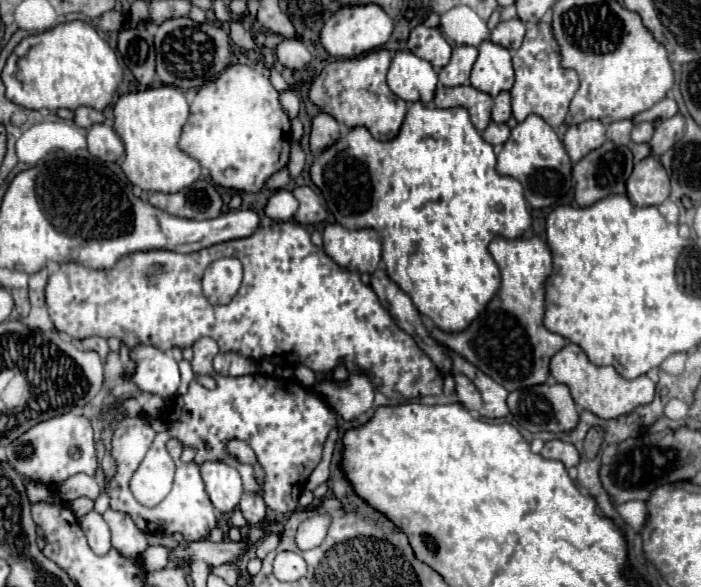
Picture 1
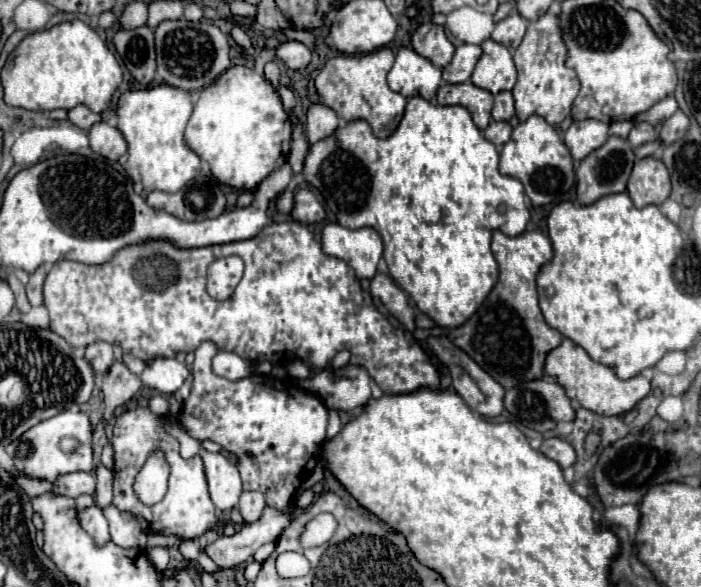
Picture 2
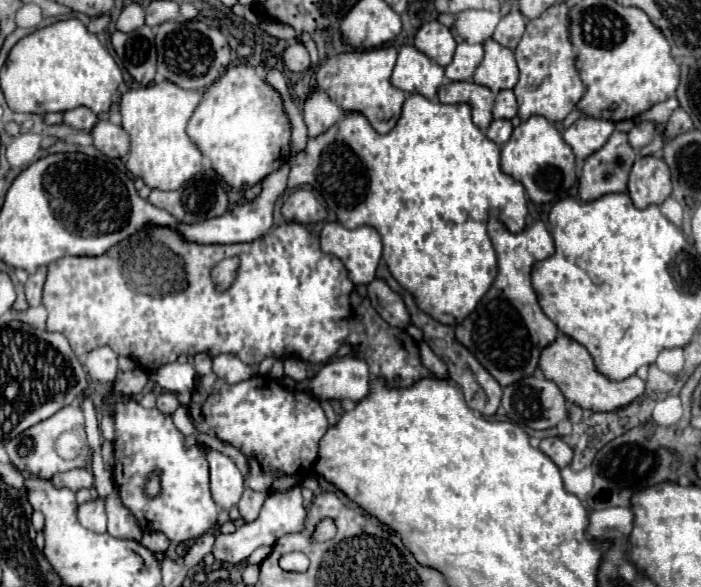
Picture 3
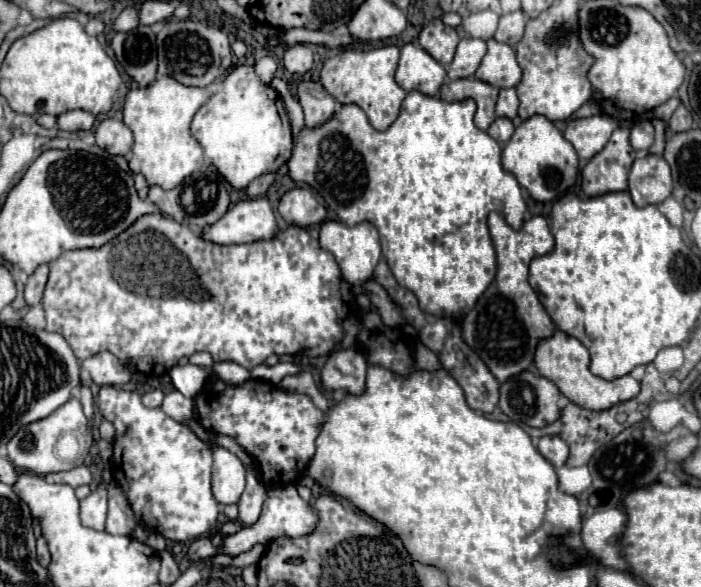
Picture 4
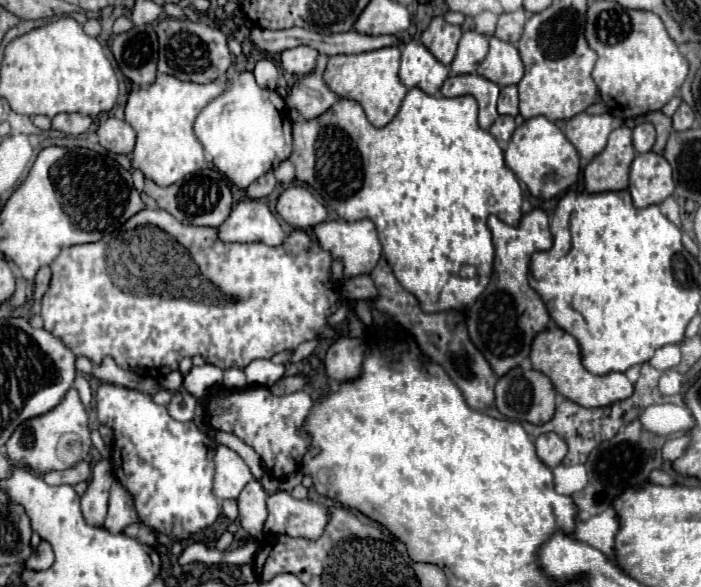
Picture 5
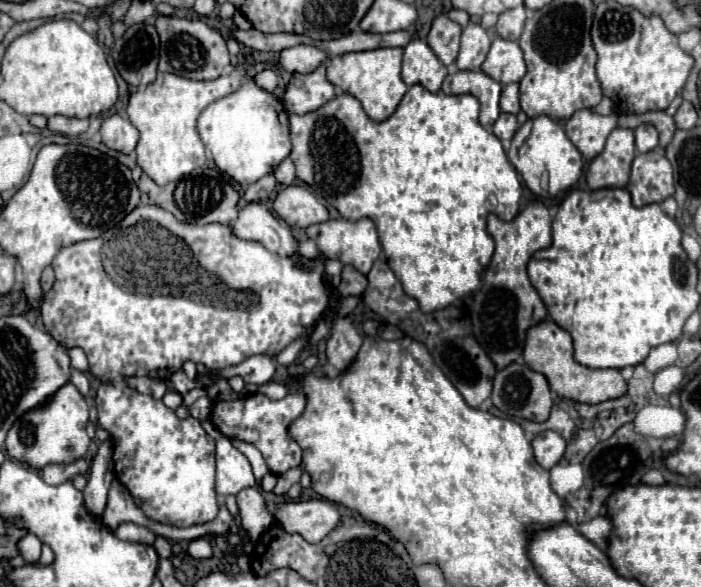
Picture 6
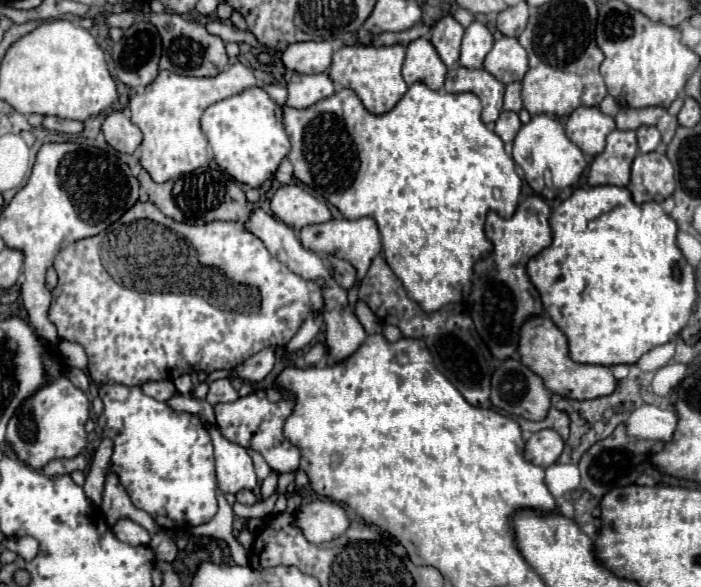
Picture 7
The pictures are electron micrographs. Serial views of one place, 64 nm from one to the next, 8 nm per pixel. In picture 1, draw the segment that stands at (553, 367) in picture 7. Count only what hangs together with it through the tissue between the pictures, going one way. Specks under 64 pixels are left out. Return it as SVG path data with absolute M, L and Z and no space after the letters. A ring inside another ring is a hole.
M568 342L554 358L550 364L550 372L556 382L566 384L572 392L572 398L578 408L588 410L604 420L618 418L622 414L630 414L638 406L650 404L656 396L656 384L648 376L638 376L634 380L622 378L612 366L594 366L588 356L582 352L580 346Z

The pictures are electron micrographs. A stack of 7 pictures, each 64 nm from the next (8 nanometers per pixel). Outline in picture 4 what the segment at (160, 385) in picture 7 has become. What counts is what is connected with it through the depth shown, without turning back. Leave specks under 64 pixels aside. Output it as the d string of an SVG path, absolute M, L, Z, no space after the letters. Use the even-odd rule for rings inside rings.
M98 352L86 358L82 368L90 372L90 378L98 386L126 386L130 382L130 374L126 374L124 366L112 352Z

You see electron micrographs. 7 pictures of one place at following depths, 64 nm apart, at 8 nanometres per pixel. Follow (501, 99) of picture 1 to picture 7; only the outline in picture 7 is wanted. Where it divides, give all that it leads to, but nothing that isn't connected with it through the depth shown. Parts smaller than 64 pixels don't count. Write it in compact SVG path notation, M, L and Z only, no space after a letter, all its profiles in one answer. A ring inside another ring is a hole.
M512 82L506 86L506 94L504 94L504 110L512 110L512 112L520 112L522 110L522 100L520 100L520 82Z

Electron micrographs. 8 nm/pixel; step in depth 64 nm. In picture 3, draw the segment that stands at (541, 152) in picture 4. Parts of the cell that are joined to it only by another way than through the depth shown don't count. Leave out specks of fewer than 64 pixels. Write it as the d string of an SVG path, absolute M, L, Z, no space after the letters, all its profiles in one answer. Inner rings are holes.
M532 116L514 128L510 140L502 148L500 166L502 172L524 184L530 200L536 204L564 198L576 182L576 162L572 148L562 140L560 132L548 120L544 120L544 116Z

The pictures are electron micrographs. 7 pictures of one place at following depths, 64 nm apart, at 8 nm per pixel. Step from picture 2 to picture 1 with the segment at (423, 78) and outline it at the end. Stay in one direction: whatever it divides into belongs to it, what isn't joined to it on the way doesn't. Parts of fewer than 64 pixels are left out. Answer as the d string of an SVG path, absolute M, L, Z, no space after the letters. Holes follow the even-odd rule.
M408 50L396 52L388 70L388 86L398 98L404 102L430 104L436 84L438 76L426 60L414 56Z

